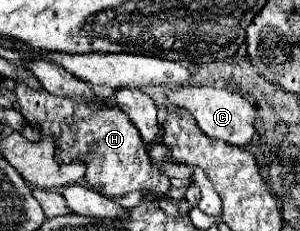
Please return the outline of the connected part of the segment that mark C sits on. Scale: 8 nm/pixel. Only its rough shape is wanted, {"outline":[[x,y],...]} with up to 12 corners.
{"outline":[[188,86],[168,100],[208,138],[246,146],[256,108],[228,88]]}

